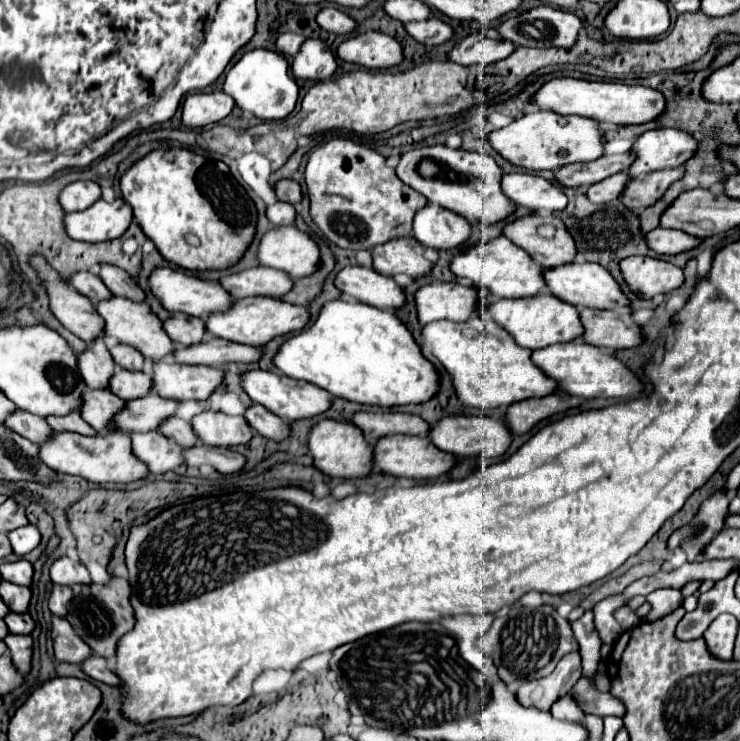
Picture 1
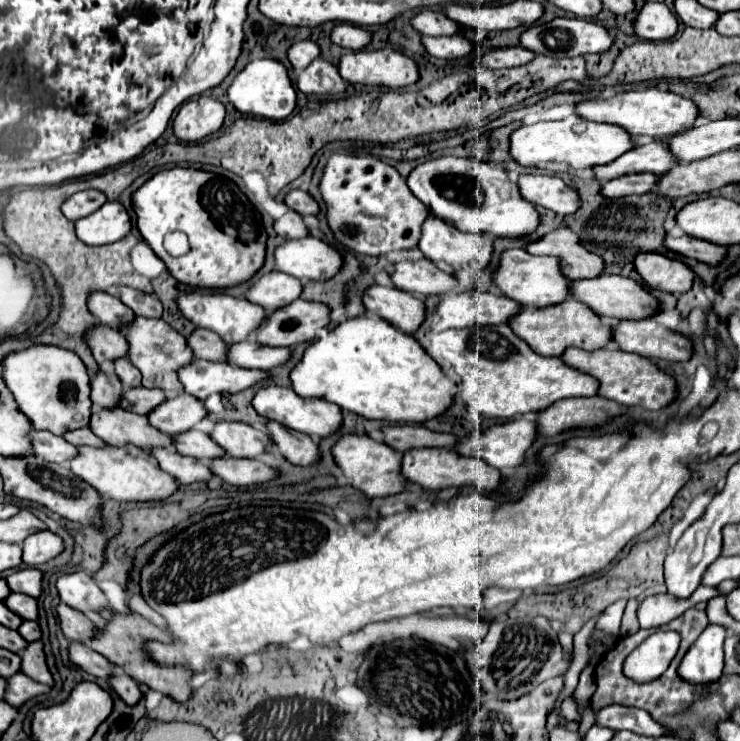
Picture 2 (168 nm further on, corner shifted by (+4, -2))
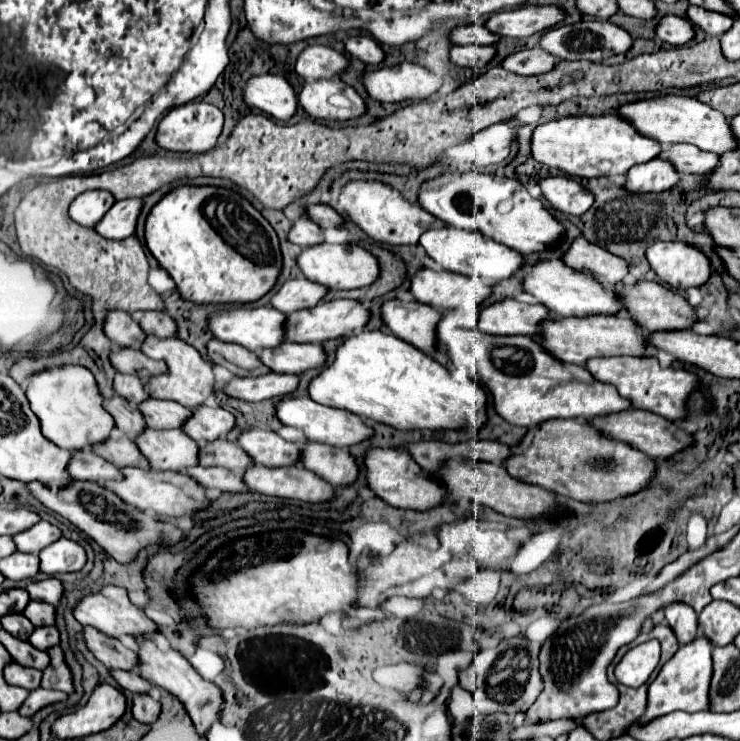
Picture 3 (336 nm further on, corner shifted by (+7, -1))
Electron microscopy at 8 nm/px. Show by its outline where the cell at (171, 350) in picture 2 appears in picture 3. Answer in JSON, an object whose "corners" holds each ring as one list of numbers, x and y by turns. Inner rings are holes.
{"corners":[[149,334,145,338,145,342,141,344,141,352,145,356,153,358,153,360,165,360,165,364,167,364,167,372,165,374,149,376,147,382,145,382,147,394,151,398,175,400,175,402,179,402,185,408,197,408,213,392,215,378,213,378,211,362,203,360,201,354,197,350,193,350,193,346,189,346,187,342,181,342,181,338,177,338,177,336,173,336,173,338,157,338,157,336]]}

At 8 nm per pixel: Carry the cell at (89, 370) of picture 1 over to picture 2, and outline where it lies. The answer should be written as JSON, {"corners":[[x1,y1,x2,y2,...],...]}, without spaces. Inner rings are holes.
{"corners":[[100,371,92,377,92,403,100,409,116,409,122,399,122,383,116,375]]}

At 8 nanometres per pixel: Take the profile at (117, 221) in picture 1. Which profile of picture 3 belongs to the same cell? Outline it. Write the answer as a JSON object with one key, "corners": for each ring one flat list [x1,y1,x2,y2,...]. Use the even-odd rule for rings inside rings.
{"corners":[[141,198,119,200,111,206,111,210,101,218,101,222,93,230,103,238,123,240,135,232,141,206,143,206]]}

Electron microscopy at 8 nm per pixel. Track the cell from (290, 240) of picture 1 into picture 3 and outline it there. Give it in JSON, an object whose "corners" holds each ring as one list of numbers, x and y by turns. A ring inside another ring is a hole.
{"corners":[[321,242,315,246,303,248,301,254,295,258,295,264,303,272,305,278,309,278,311,282,323,284,331,290,351,290,351,288,369,286,379,276,377,260,361,246,353,246,353,244,325,244,325,242]]}

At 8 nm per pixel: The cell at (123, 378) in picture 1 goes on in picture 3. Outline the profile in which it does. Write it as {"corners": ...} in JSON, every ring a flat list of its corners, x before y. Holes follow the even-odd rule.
{"corners":[[147,398,137,406,149,428,179,428,191,414,189,408,183,408,179,402]]}

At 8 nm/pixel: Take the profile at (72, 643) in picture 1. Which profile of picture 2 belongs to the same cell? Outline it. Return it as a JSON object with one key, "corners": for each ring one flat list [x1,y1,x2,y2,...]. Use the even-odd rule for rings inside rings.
{"corners":[[70,643,70,661,82,667,86,673,100,679,110,679,114,671,114,665,106,657,102,657,88,645,80,645,80,643]]}

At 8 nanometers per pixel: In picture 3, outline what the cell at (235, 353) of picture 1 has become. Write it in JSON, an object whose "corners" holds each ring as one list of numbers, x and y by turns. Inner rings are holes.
{"corners":[[283,342,275,348,263,348,257,352,257,356,261,356,261,362,265,362,265,366,269,366,273,372,285,374,301,374,325,362,325,352,321,346,295,342]]}

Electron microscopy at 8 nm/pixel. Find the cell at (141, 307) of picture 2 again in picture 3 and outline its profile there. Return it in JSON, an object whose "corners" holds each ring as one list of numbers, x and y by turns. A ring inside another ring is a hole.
{"corners":[[143,310,143,312,137,312,133,314,133,318,141,324,141,328,145,330,145,334,155,334,155,336,175,336,177,332,177,326,175,322,161,310]]}

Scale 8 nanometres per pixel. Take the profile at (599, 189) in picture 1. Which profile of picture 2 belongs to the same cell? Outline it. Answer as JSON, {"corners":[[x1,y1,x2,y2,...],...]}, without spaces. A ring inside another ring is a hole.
{"corners":[[632,173,622,175,604,185,604,195,608,197,626,197,626,195,644,195,652,191,658,183,658,175,654,173]]}

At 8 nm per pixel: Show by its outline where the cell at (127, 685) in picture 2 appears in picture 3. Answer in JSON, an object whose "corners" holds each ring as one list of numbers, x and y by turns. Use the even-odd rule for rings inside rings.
{"corners":[[135,694,133,696,133,716,143,722,143,724,151,724,157,720,159,716,159,702,155,702,149,694]]}

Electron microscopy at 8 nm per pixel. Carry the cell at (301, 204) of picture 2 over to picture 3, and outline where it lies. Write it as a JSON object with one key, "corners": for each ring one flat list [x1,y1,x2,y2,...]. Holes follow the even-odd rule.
{"corners":[[309,204,305,214,321,228,335,228,335,226,341,226,343,218,327,204]]}

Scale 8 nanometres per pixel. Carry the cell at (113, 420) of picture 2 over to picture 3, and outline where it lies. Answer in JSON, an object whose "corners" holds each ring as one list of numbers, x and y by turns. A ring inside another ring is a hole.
{"corners":[[145,428,133,438,141,454,155,470,185,470,197,464,197,444,181,428,153,430]]}

